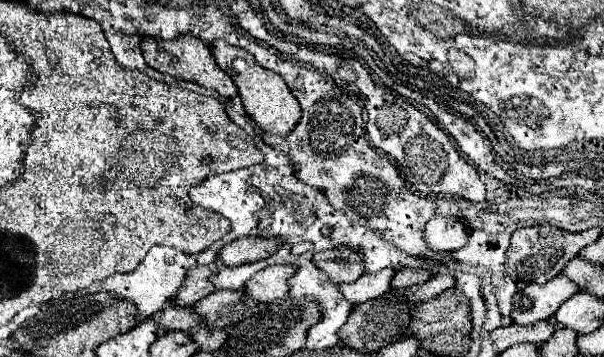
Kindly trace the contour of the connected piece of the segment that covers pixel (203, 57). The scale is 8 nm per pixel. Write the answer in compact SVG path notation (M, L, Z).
M185 35L185 37L177 37L175 41L143 39L141 45L143 45L143 55L145 55L147 65L157 69L163 75L171 75L171 77L177 77L177 79L183 79L183 81L193 81L193 83L207 87L207 89L215 89L225 99L233 99L239 93L235 89L231 77L215 63L211 49L203 41L199 41L197 37Z

